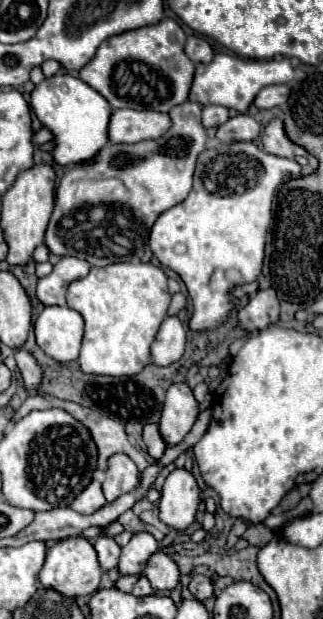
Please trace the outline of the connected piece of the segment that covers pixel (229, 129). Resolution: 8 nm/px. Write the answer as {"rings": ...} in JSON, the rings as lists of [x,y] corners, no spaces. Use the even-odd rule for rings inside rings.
{"rings":[[[235,115],[217,127],[219,141],[255,141],[261,135],[261,125],[249,115]]]}

